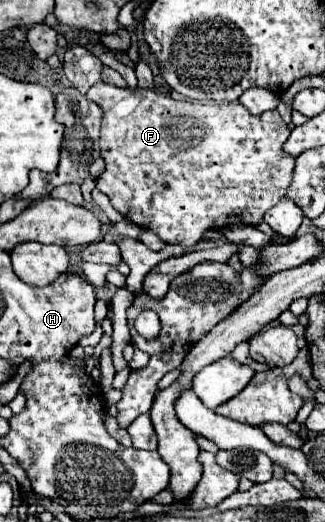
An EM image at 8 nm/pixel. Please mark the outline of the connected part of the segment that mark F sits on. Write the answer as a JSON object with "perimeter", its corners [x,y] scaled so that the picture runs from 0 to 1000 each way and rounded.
{"perimeter":[[[295,157],[271,180],[277,192],[289,192],[314,211],[320,211],[320,230],[314,230],[314,261],[308,261],[308,295],[326,310],[326,330],[295,345],[295,360],[308,360],[345,387],[345,395],[382,410],[382,418],[394,418],[400,425],[455,437],[468,444],[480,444],[480,452],[505,464],[505,467],[560,467],[560,471],[597,471],[603,464],[615,464],[615,456],[628,452],[634,441],[677,441],[695,433],[720,433],[720,429],[745,429],[745,433],[794,433],[806,425],[812,406],[831,395],[849,395],[862,379],[880,375],[880,364],[892,356],[892,333],[905,326],[905,303],[868,295],[868,276],[880,272],[880,264],[892,261],[892,245],[880,241],[880,234],[868,230],[868,222],[855,218],[855,211],[831,211],[812,215],[800,222],[775,222],[738,195],[708,195],[708,199],[615,199],[615,195],[548,195],[529,192],[505,180],[480,180],[474,172],[443,172],[443,169],[363,169],[363,165],[338,165],[320,157]]]}

